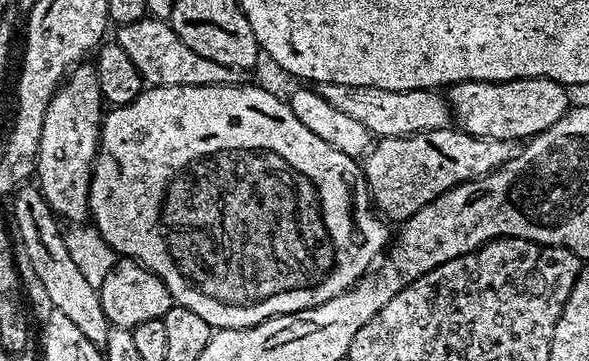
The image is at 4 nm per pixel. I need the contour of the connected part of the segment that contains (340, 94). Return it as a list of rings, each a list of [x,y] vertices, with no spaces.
[[[323,83],[317,91],[335,110],[356,119],[376,137],[409,136],[411,133],[429,132],[446,127],[451,120],[448,103],[436,91],[389,91],[375,86],[348,86],[342,83]]]

